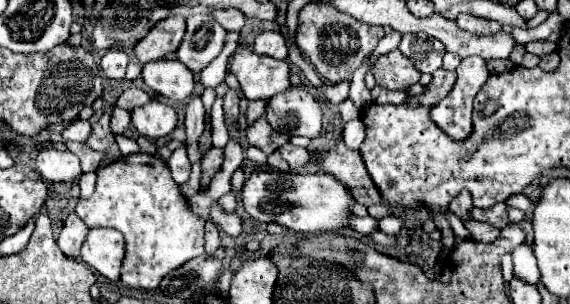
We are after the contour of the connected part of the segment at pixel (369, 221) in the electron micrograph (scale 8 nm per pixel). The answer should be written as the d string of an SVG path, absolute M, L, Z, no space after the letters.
M354 216L354 218L350 220L350 226L352 226L354 230L362 232L362 234L380 232L380 228L378 228L378 220L376 220L376 218L372 218L372 216L364 216L364 218L358 218L358 216Z

